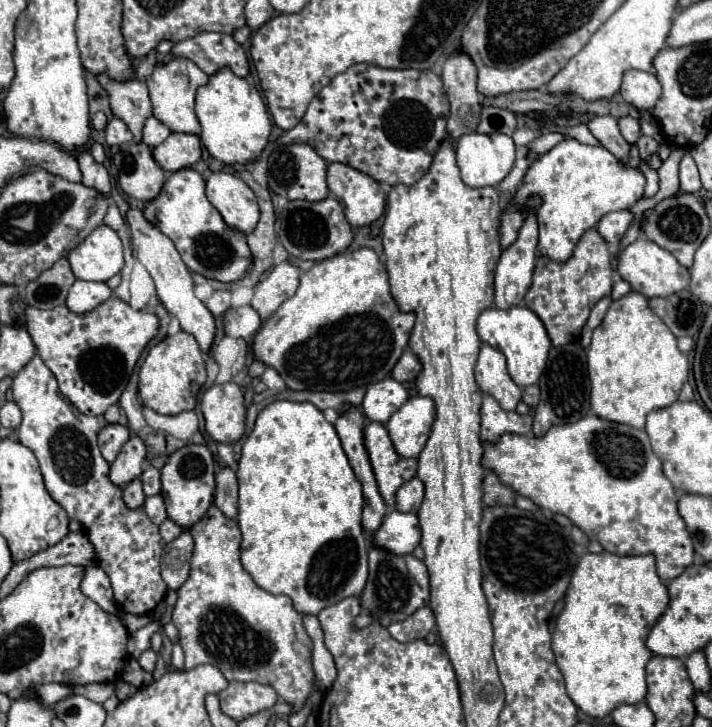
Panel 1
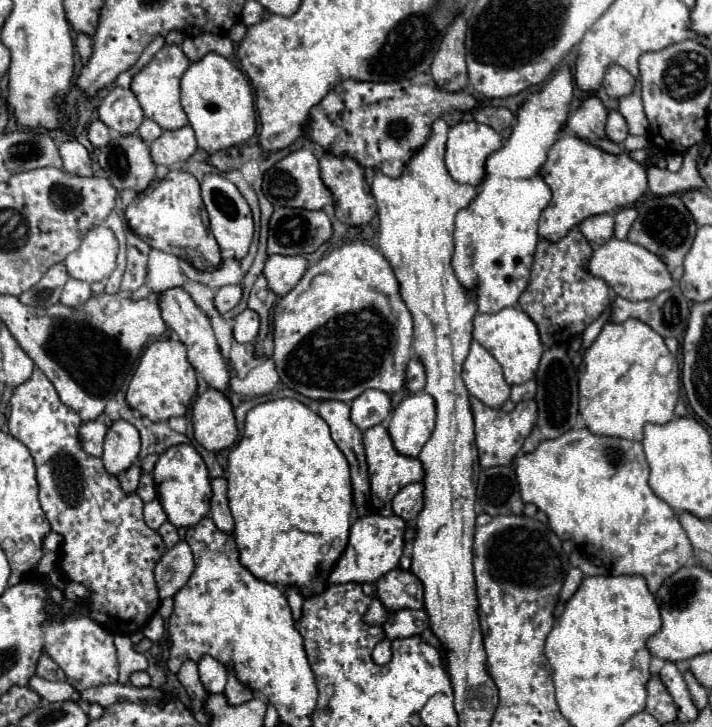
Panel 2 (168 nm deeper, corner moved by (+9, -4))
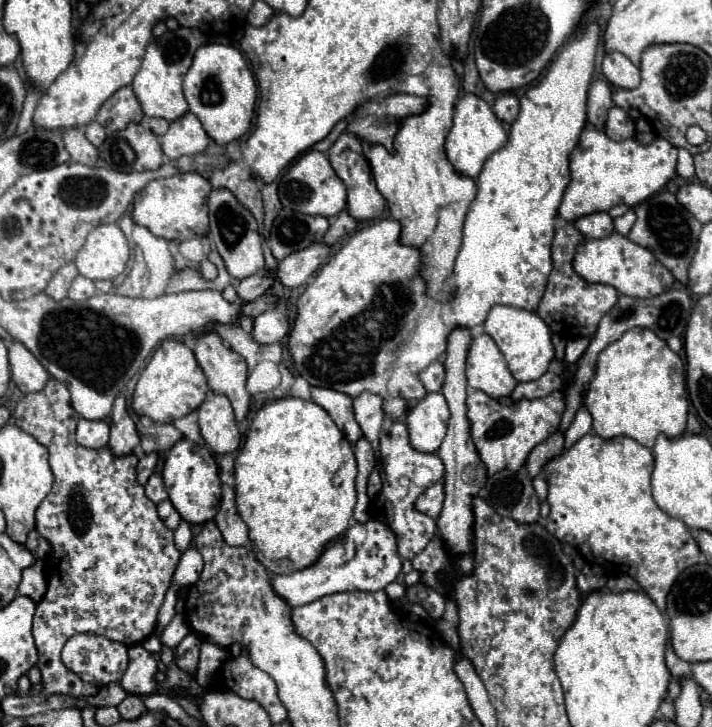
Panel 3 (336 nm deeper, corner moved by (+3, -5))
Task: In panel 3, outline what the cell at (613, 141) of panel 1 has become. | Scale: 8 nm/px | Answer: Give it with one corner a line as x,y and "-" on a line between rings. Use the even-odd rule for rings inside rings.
601,79
593,81
587,97
587,123
591,123
597,129
605,129
607,113
611,107
613,107
613,99
609,85

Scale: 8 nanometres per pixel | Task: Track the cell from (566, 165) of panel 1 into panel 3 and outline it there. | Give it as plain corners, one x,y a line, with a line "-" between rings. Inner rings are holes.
583,129
579,143
569,157
571,183
563,193
563,201
559,205
559,219
575,221
597,211
609,211
619,203
635,207
647,197
655,195
665,183
669,183
677,175
675,163
677,147
661,137
657,137
651,145
643,147
635,139
613,141
603,131

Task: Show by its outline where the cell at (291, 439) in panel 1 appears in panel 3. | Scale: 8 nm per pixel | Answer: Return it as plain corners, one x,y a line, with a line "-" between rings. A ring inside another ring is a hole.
287,397
261,407
251,419
249,435
235,459
237,511
249,527
249,541
257,561
275,575
287,575
311,567
329,541
343,537
349,527
357,503
355,475
357,463
351,443
317,403

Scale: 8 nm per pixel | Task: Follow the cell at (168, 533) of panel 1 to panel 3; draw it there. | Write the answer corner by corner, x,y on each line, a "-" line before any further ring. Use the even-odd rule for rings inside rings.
181,521
179,527
175,529
175,545
179,551
185,551
191,547
191,529
189,529
189,523
187,521

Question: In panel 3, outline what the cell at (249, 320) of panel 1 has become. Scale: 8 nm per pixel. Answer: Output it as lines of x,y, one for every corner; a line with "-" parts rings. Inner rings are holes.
269,309
253,319
253,341
257,343
277,343
289,331
289,319
283,309

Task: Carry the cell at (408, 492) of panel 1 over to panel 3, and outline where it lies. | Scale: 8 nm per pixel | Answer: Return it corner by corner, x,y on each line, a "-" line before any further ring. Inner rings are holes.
443,483
431,485
415,501
415,509
419,509
421,513
425,513
433,519
441,513
441,507
443,507

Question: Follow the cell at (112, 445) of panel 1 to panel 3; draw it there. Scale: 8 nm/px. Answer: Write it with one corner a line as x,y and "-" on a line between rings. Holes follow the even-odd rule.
79,419
77,423
77,441
87,449
101,449
109,441
109,425
105,421

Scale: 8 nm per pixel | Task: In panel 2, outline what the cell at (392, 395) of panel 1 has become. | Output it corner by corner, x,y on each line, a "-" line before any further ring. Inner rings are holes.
377,390
363,392
351,404
351,422
361,432
367,432
371,426
381,424
389,414
391,414
391,398
385,392

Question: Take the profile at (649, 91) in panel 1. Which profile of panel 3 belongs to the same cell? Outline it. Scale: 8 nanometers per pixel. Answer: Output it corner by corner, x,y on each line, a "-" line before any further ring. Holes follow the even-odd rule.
623,53
605,55
603,73
607,81
619,89
635,89
641,81
639,69

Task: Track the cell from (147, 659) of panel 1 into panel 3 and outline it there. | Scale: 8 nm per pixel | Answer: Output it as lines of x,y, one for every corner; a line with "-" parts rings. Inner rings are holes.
143,645
129,647
129,667
121,679
121,687
133,695
149,695
157,691
157,683
153,679
157,671
157,661
151,653
143,649

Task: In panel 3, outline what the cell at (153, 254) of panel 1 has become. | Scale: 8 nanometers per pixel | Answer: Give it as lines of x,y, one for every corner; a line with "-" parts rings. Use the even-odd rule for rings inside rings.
207,331
207,333
201,333
197,339
195,339
195,347
193,347
193,353
195,353
195,359
197,363
201,365
205,377
207,377
207,385
215,391
215,393
223,393
229,397
233,409
235,409
235,417
237,421
243,421
249,413
249,393
245,389
245,381
247,381
247,363
241,355
237,355
235,351
231,351
223,341
221,337
217,335
217,331

